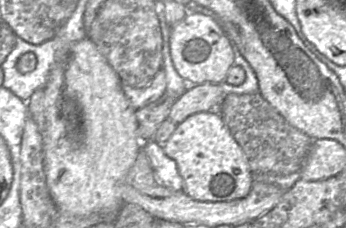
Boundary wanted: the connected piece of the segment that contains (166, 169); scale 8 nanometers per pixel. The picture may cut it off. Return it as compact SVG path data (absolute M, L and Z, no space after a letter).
M150 139L142 142L142 149L148 156L158 182L172 190L182 190L183 179L178 172L177 165L164 153L163 146L154 139Z

